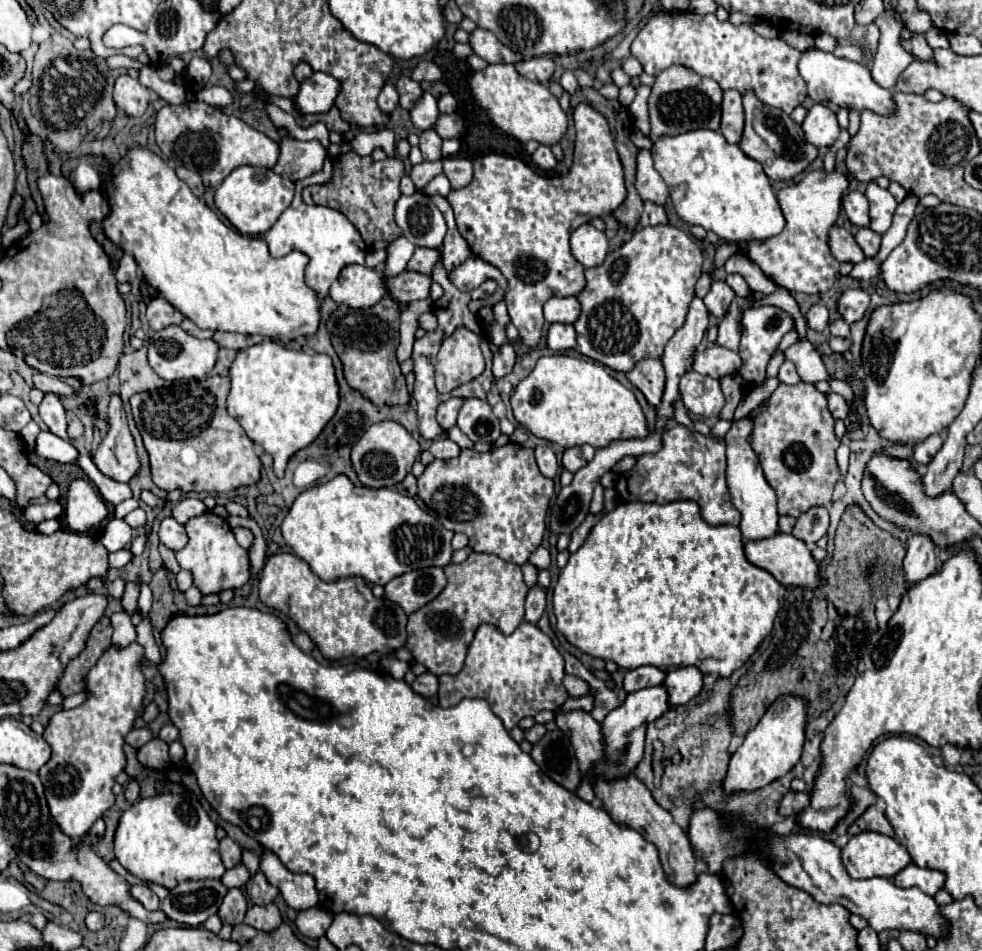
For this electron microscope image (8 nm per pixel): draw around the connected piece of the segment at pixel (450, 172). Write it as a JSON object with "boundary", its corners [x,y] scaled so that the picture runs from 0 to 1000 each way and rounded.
{"boundary":[[[451,166],[451,183],[457,187],[459,198],[471,198],[482,187],[482,175],[476,166]]]}

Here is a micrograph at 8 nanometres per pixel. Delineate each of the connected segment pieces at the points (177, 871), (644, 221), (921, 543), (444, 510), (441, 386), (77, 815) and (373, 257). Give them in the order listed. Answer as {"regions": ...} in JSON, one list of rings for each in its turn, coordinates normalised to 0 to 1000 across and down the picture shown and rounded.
{"regions":[[[[162,835],[133,845],[121,860],[117,875],[117,902],[123,911],[146,927],[162,930],[170,936],[190,925],[215,925],[229,919],[223,900],[219,866],[199,837]]],[[[657,212],[657,221],[653,225],[653,238],[669,238],[669,236],[679,236],[679,225],[675,217]]],[[[928,562],[926,572],[924,572],[924,585],[920,591],[920,601],[922,601],[922,614],[932,616],[932,612],[938,612],[944,608],[944,604],[952,601],[954,585],[952,585],[952,574],[944,564]]],[[[516,465],[502,475],[488,477],[484,473],[471,473],[465,482],[441,484],[429,498],[425,511],[427,524],[435,530],[437,536],[445,540],[445,547],[461,559],[476,562],[478,574],[484,580],[506,583],[512,589],[524,591],[529,595],[535,593],[553,570],[553,562],[557,557],[555,543],[565,517],[563,505],[555,503],[545,486],[545,473],[541,469],[531,469],[524,465]]],[[[476,345],[463,347],[451,358],[443,383],[447,412],[459,412],[490,393],[488,353]]],[[[140,675],[125,681],[125,683],[113,679],[101,692],[99,700],[93,702],[89,709],[87,723],[91,726],[93,732],[82,742],[78,742],[74,747],[58,749],[52,755],[50,763],[46,766],[44,776],[50,780],[54,793],[52,793],[52,799],[40,810],[40,816],[42,816],[42,822],[46,826],[46,839],[48,839],[52,858],[56,860],[60,871],[72,883],[80,883],[87,875],[91,875],[91,871],[97,866],[97,862],[103,860],[105,854],[111,852],[117,843],[113,829],[117,824],[117,816],[127,808],[127,793],[125,793],[127,774],[135,766],[137,753],[140,753],[144,738],[146,738],[146,732],[148,732],[148,713],[146,713],[144,702],[142,702],[144,690],[146,690],[146,681]]],[[[380,263],[380,265],[374,267],[374,275],[372,278],[376,282],[384,282],[384,280],[392,278],[392,273],[394,273],[394,265],[392,263]]]]}

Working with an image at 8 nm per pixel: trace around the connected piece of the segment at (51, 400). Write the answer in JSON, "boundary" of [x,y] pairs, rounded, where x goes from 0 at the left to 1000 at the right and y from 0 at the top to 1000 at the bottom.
{"boundary":[[[46,414],[44,423],[40,425],[40,435],[42,435],[42,442],[48,446],[48,450],[54,456],[70,463],[70,458],[68,458],[66,429],[64,429],[64,425],[62,425],[62,421],[60,421],[58,414]]]}

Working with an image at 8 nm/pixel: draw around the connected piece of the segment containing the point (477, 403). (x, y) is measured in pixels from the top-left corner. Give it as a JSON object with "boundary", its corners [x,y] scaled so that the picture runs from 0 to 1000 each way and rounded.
{"boundary":[[[476,419],[467,440],[465,448],[482,463],[482,465],[494,465],[504,467],[504,463],[510,458],[508,442],[502,435],[500,427],[490,419]]]}

